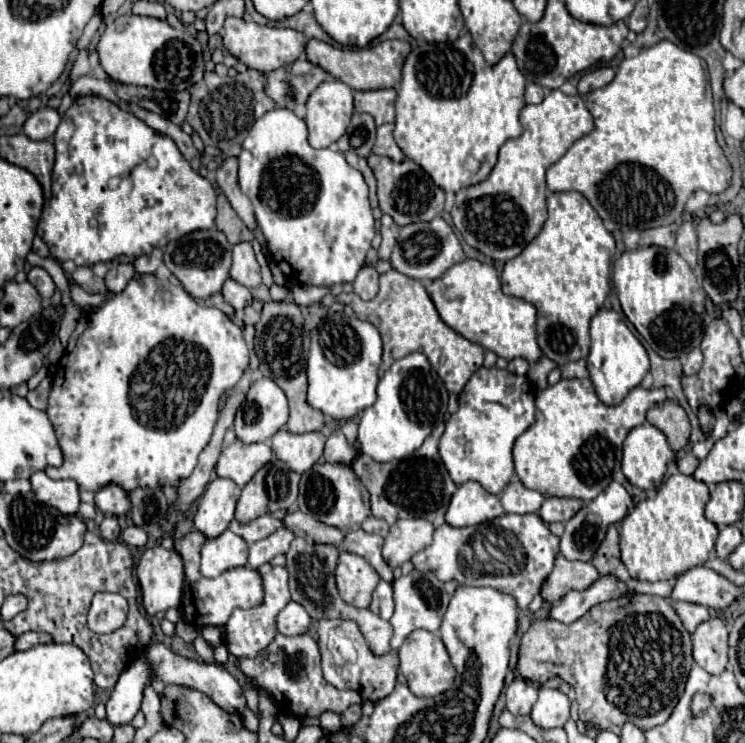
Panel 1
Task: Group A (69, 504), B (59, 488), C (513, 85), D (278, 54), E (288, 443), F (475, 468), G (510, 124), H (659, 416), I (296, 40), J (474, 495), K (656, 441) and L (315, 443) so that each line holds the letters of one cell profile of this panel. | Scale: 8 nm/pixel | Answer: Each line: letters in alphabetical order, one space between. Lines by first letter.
A B
C G
D I
E L
F
H
J
K

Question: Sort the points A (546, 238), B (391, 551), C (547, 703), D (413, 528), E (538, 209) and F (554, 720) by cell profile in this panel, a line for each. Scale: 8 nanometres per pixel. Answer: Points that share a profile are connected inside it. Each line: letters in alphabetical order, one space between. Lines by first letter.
A
B D
C F
E

